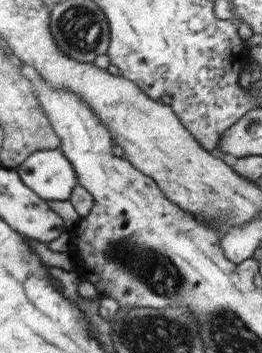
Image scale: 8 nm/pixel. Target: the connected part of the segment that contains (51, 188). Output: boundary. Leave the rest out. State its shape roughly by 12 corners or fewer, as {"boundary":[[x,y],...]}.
{"boundary":[[60,148],[33,152],[16,170],[44,200],[68,200],[79,184]]}

